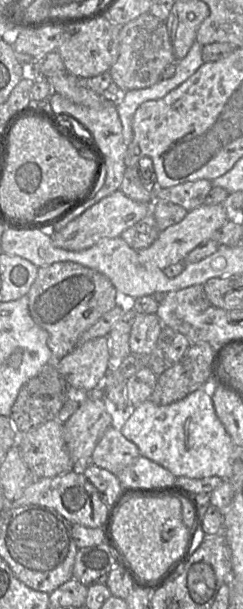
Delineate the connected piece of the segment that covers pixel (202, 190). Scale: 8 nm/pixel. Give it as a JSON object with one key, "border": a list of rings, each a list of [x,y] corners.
{"border":[[[200,179],[158,189],[155,193],[155,199],[157,201],[169,201],[182,206],[187,211],[191,211],[204,204],[205,198],[212,187],[210,180]]]}

